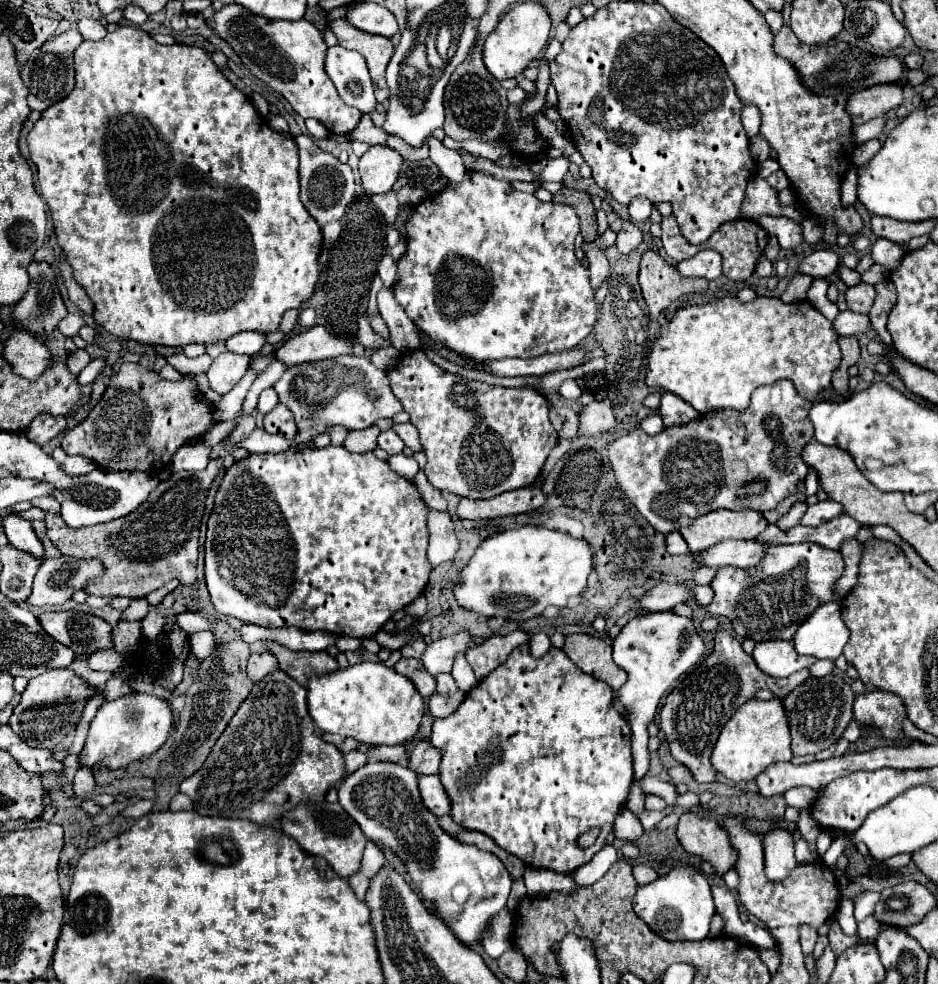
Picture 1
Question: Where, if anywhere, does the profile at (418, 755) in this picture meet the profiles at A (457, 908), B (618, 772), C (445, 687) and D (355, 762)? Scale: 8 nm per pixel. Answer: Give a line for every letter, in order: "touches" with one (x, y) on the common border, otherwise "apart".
A: touches (411, 769)
B: touches (439, 752)
C: apart
D: apart

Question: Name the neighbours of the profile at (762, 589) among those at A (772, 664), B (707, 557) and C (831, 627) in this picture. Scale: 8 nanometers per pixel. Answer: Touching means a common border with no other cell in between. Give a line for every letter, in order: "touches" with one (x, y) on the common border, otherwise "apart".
A: touches (774, 639)
B: touches (743, 567)
C: touches (808, 614)

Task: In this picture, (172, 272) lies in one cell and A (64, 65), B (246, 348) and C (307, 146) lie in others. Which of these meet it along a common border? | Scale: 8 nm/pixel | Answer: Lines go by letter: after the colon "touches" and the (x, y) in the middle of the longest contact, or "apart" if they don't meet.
A: touches (74, 78)
B: touches (247, 330)
C: touches (298, 185)

